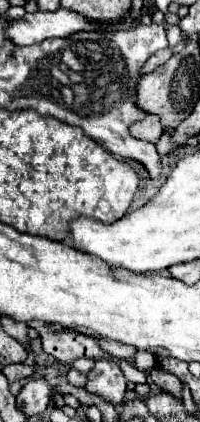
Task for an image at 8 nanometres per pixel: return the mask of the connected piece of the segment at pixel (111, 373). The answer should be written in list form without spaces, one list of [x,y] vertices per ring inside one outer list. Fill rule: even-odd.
[[[100,359],[88,373],[86,389],[110,401],[112,405],[120,405],[126,393],[126,379],[122,375],[120,365],[112,359]]]

